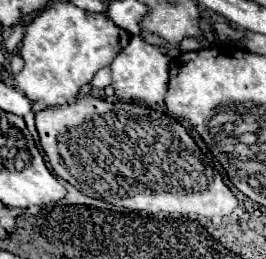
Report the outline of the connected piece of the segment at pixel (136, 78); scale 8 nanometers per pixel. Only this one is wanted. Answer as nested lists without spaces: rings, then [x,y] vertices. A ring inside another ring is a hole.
[[[132,36],[130,44],[112,62],[112,86],[120,100],[144,102],[152,108],[164,108],[164,96],[168,90],[168,66],[170,58],[156,46],[148,44],[142,36]]]

